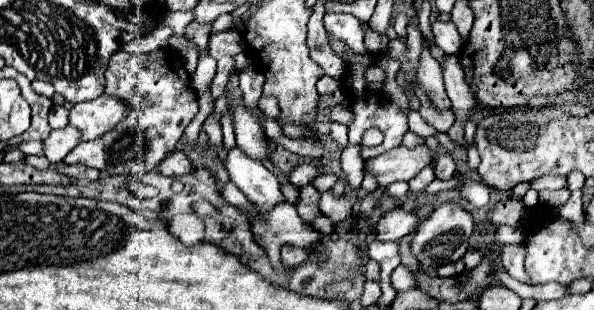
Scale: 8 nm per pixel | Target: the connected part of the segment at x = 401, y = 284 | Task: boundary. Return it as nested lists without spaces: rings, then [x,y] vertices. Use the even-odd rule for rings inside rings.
[[[399,265],[391,275],[391,284],[396,291],[415,288],[416,278],[404,265]]]

